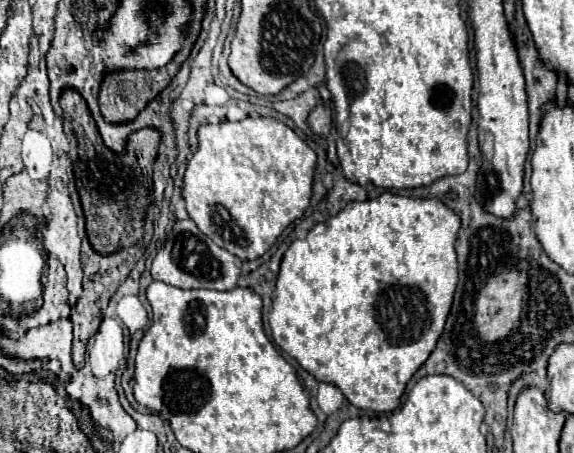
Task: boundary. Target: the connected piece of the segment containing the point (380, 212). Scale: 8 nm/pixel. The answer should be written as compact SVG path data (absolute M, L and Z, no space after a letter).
M386 191L380 197L364 203L348 203L336 217L328 219L326 223L318 223L314 229L308 231L304 239L296 239L286 251L280 263L276 291L272 297L272 311L268 319L276 345L282 351L286 351L290 357L294 357L300 363L300 367L306 369L310 375L314 375L318 381L336 385L354 407L364 411L378 411L378 413L394 411L400 405L406 383L420 369L420 365L430 357L438 337L444 331L444 323L450 313L452 297L458 285L458 259L454 251L458 231L460 231L460 217L456 217L456 213L450 207L446 207L440 199L404 197Z

